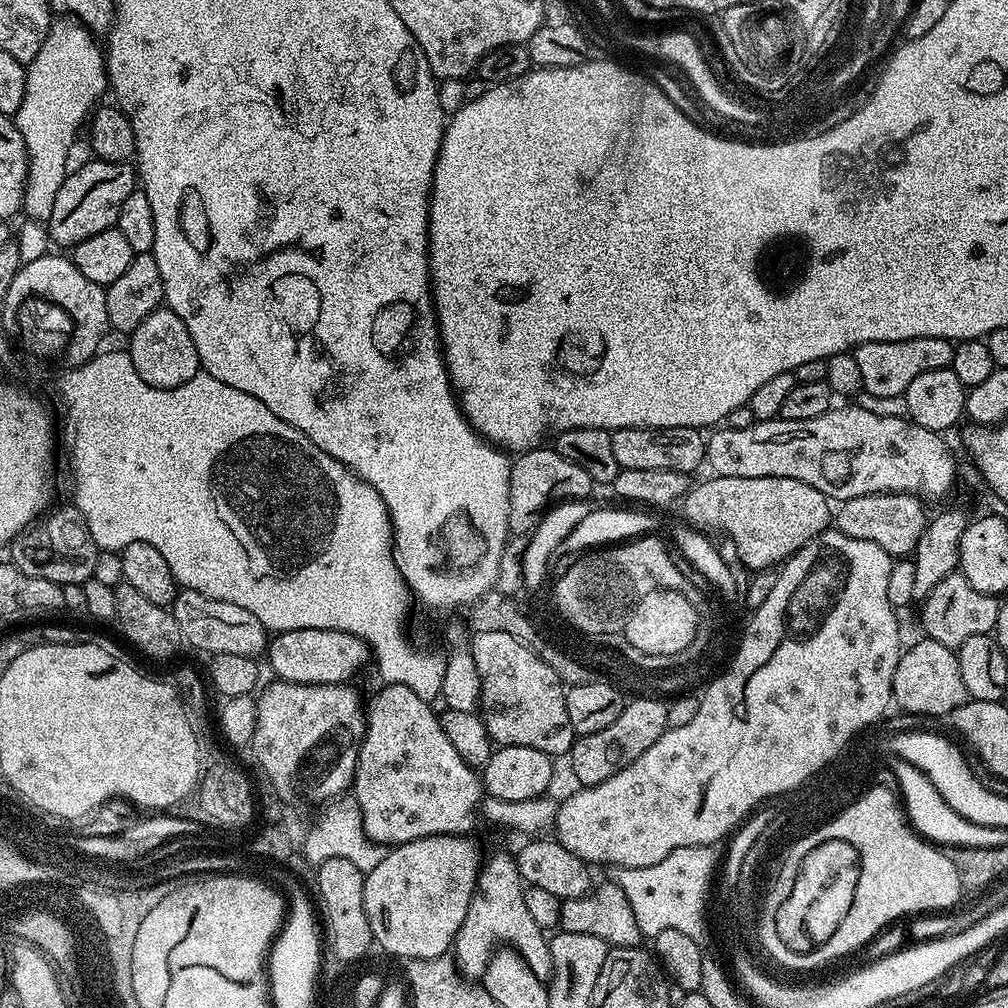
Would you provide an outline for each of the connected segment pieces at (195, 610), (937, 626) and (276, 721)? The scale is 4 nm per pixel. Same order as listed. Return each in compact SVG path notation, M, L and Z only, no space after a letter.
M187 590L177 591L175 602L170 605L170 611L174 619L178 622L178 626L180 627L181 637L185 641L188 640L193 644L194 647L197 648L200 652L208 652L207 654L242 654L243 656L251 656L253 658L259 657L260 655L267 649L270 643L270 632L269 629L264 628L262 626L262 622L258 622L258 618L254 618L254 614L250 614L250 610L242 610L242 606L234 606L234 602L222 602L221 600L211 600L209 596L206 594L198 594L197 592L190 592Z
M954 571L942 578L942 582L938 582L938 586L934 586L934 590L923 597L921 604L924 604L920 608L923 635L934 642L942 642L942 646L959 650L966 638L986 636L995 629L1001 601L995 596L987 596L974 590L974 586L970 586L970 582L966 582L959 571Z
M273 679L271 683L268 689L265 687L259 693L256 700L256 729L250 745L250 751L256 755L256 760L268 779L267 787L277 799L295 806L323 805L345 795L352 787L359 747L368 729L365 701L360 701L359 694L348 688L352 686L347 683L295 684L277 679Z

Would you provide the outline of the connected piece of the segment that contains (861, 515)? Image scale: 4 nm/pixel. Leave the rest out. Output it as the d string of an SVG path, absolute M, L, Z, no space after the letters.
M879 492L843 501L834 512L835 531L862 542L882 546L893 558L908 558L915 553L924 529L928 527L929 513L924 513L925 501L909 492Z

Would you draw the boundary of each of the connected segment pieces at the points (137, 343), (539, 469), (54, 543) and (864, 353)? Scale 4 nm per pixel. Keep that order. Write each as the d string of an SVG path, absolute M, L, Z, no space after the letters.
M167 306L150 313L132 331L129 340L132 341L126 345L126 351L134 370L138 378L152 388L177 388L182 386L182 382L190 382L190 378L201 371L198 350L194 346L194 338L190 338L190 330L186 330L182 318L178 318L178 314L174 314Z
M541 446L519 453L512 460L510 470L509 533L528 536L553 505L591 497L592 488L594 489L594 481L590 474L586 474L582 466L570 462L570 458L562 458L562 454L558 454L555 447Z
M68 502L58 508L25 528L12 541L11 563L15 564L18 570L22 570L22 574L46 578L46 582L61 586L70 583L84 585L94 574L94 562L98 555L96 543L94 538L90 538L90 526L86 526L86 518L78 511L75 503Z
M914 338L902 342L866 342L859 344L854 355L862 373L862 386L865 392L878 398L903 396L904 392L926 370L942 370L952 367L954 358L953 341L942 338Z

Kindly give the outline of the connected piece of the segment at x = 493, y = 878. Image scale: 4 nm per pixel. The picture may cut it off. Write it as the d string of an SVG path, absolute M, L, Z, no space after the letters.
M496 852L489 860L487 857L483 861L476 892L470 902L468 919L462 922L454 945L454 959L465 977L483 977L493 952L501 946L507 946L519 954L539 980L547 981L551 977L549 937L540 933L540 924L532 917L524 892L526 893L526 885L521 880L518 866L511 855Z

